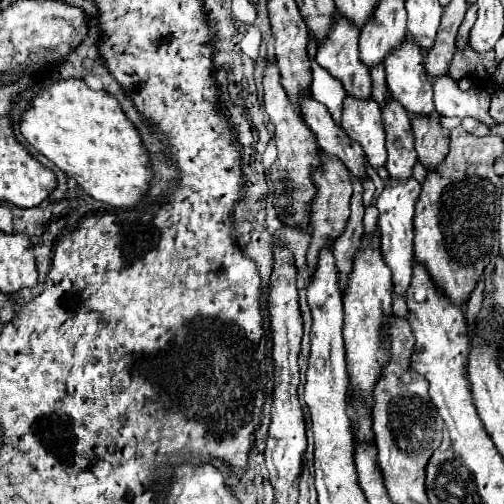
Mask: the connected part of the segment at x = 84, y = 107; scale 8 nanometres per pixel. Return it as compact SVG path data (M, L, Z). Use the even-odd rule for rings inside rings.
M81 79L53 83L33 99L31 109L21 119L21 133L39 153L101 203L129 209L149 193L153 181L149 151L141 141L141 133L107 91L93 91Z

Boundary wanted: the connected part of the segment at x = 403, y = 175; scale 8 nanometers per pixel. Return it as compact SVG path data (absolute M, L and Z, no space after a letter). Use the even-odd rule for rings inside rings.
M387 97L381 107L383 125L387 133L387 171L391 179L407 179L411 177L411 167L417 161L417 153L413 149L413 129L409 123L407 111L395 103L395 99Z

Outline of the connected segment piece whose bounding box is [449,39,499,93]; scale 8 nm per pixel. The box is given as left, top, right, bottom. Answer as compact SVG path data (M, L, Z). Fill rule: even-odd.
M469 39L465 43L463 49L457 49L453 61L451 61L451 67L449 67L449 75L453 79L461 79L461 77L467 77L471 79L479 89L491 93L497 89L497 83L495 83L495 73L499 69L499 63L495 61L495 51L483 51L483 53L477 53L477 51L471 51L471 45L469 45Z

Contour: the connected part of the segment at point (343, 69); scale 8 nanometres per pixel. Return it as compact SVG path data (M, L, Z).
M335 13L335 23L331 23L331 33L327 33L327 39L323 39L323 43L317 47L315 59L323 69L327 69L335 79L343 83L349 95L363 99L371 95L371 77L369 77L369 69L363 67L363 61L359 59L357 39L359 39L359 29L355 27L355 23L347 23L343 15Z

